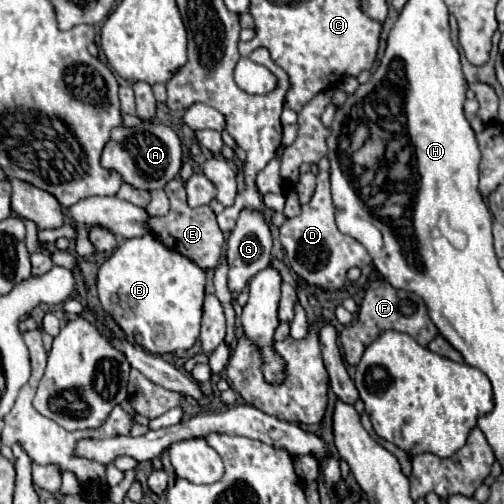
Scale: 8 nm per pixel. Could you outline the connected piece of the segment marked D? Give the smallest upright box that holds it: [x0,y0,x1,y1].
[280,158,370,290]

